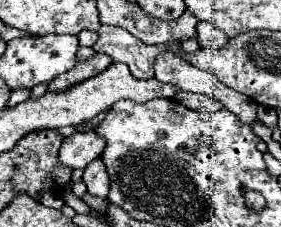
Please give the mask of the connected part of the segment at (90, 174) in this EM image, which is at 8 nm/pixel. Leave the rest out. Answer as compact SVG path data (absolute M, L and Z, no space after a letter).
M96 158L96 162L86 166L82 180L86 182L90 194L106 200L108 190L110 190L110 178L108 178L108 172L106 172L106 166L104 166L102 158Z

